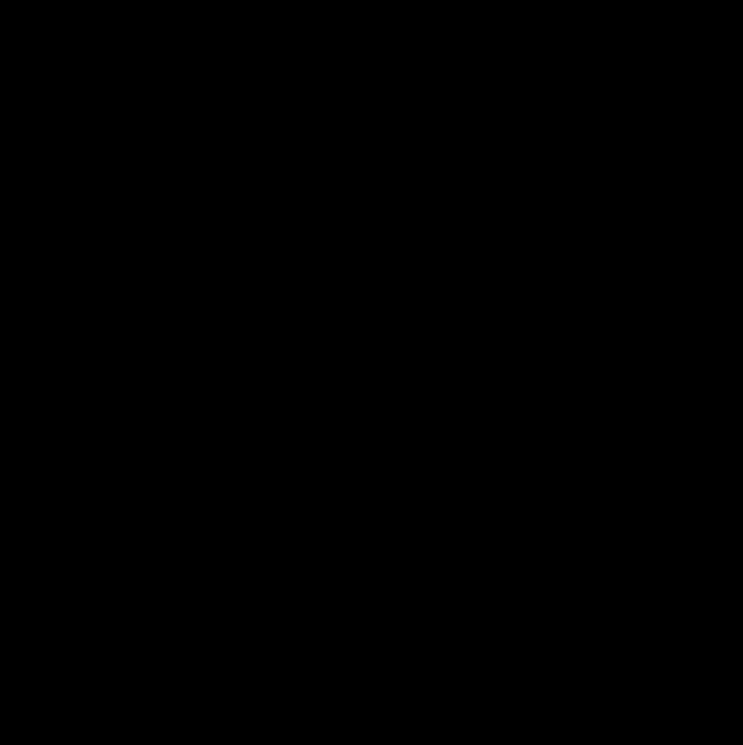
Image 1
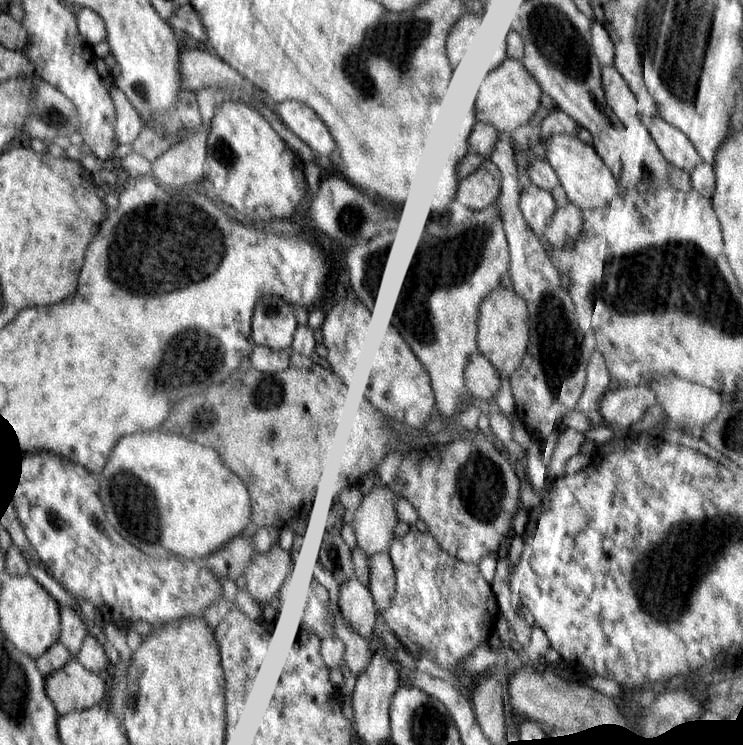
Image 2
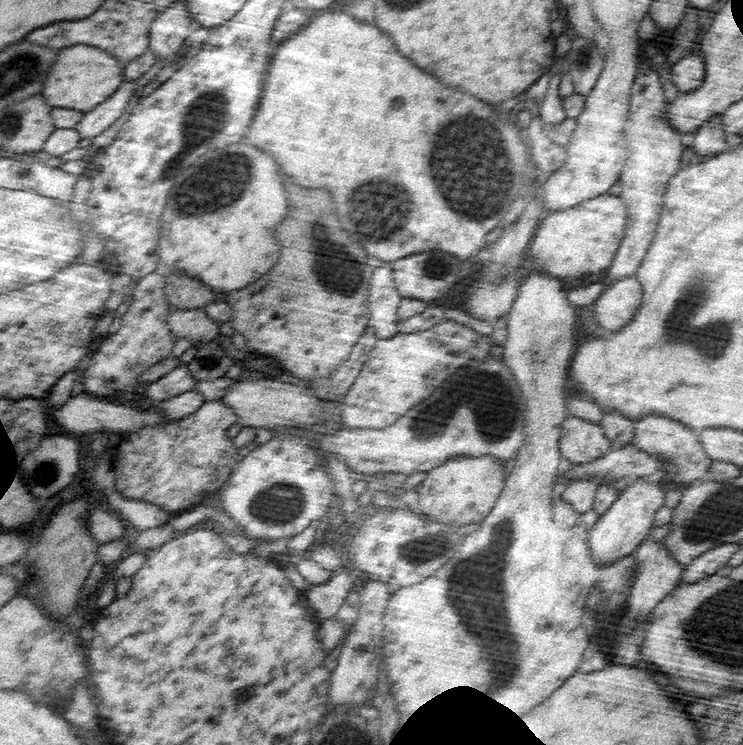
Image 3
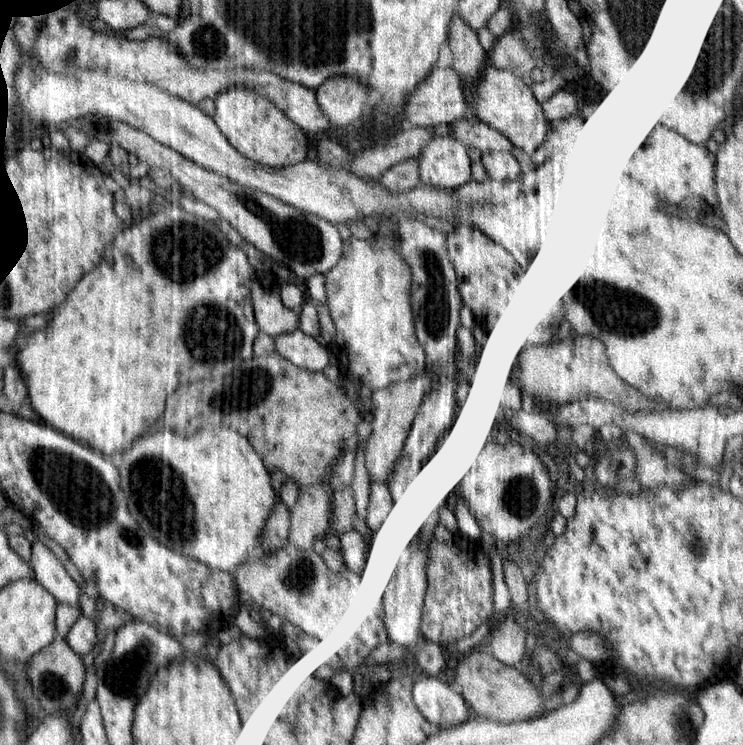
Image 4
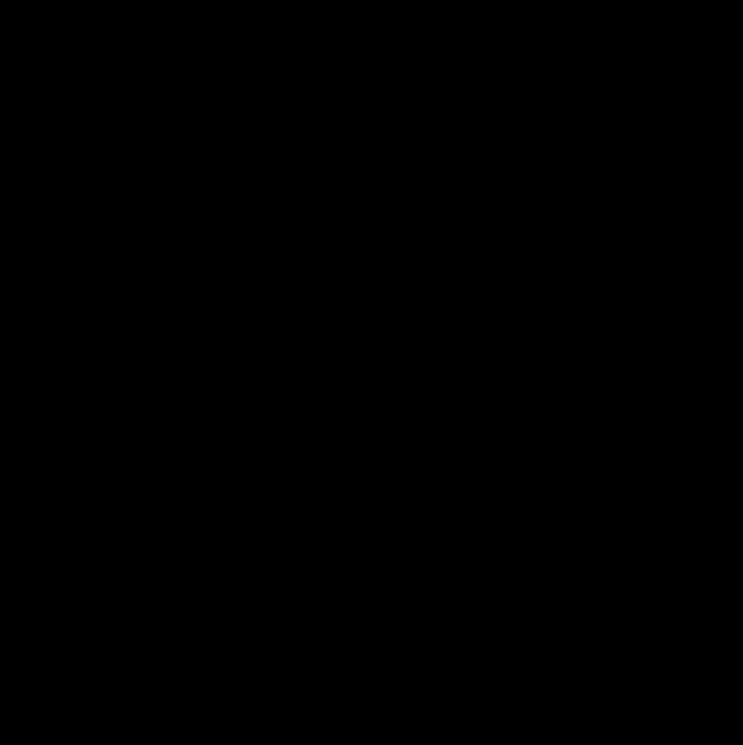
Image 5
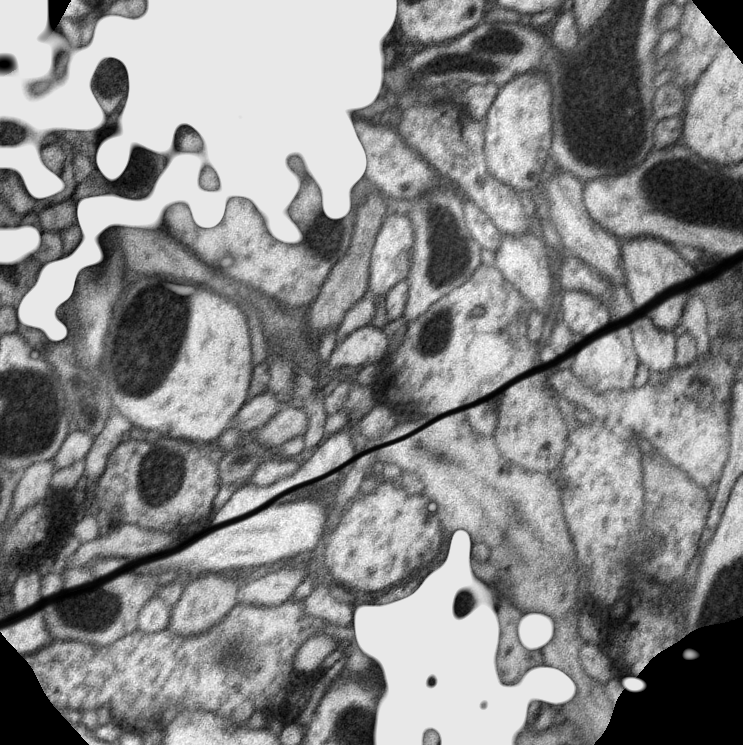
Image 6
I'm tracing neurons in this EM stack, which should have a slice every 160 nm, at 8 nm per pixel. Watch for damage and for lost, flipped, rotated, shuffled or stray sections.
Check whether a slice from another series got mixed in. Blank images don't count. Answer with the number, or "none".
none

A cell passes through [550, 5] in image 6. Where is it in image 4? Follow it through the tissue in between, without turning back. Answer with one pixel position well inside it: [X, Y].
[125, 13]

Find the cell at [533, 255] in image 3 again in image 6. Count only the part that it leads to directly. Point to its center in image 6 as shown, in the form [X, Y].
[518, 131]

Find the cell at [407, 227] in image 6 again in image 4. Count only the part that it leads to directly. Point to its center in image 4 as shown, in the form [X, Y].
[273, 319]

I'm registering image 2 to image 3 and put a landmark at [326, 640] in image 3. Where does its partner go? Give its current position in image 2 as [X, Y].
[645, 445]

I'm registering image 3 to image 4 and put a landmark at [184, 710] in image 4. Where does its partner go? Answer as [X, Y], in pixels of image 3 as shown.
[5, 246]

